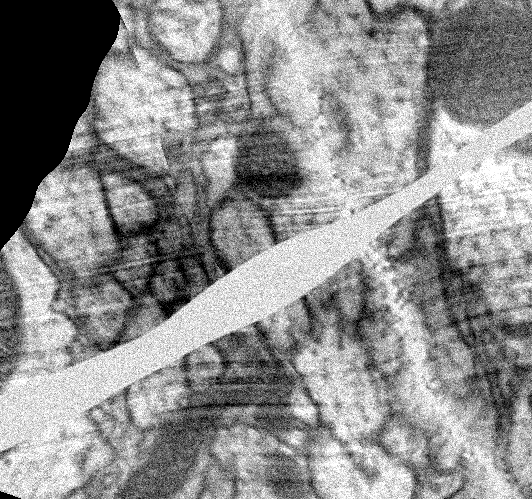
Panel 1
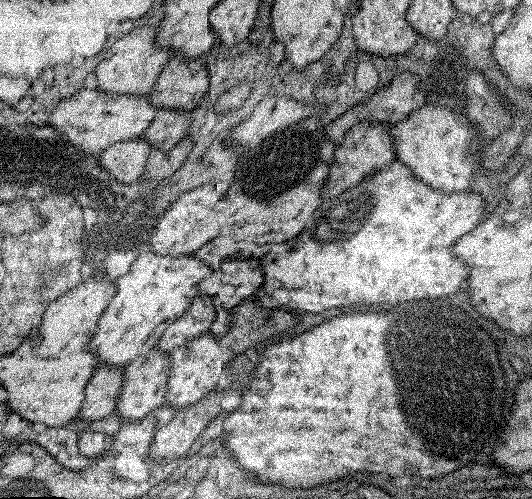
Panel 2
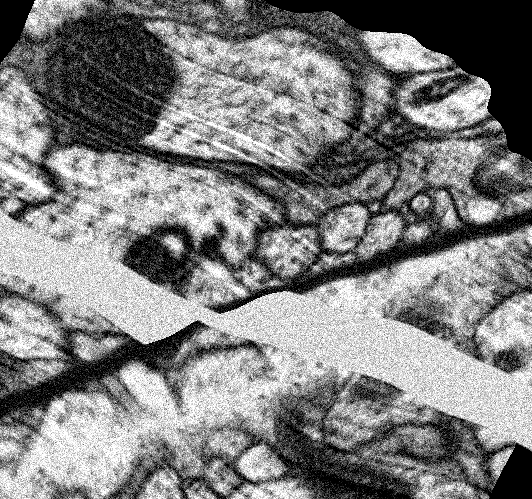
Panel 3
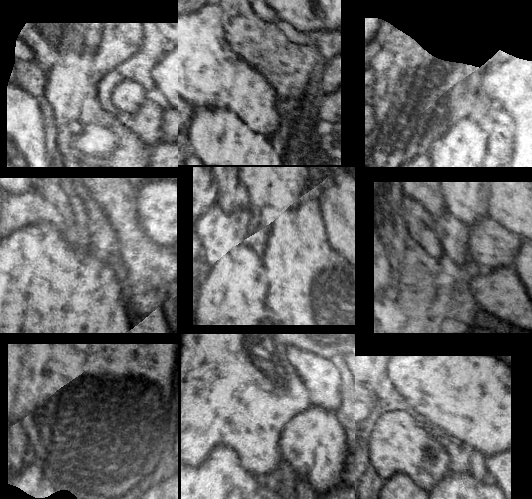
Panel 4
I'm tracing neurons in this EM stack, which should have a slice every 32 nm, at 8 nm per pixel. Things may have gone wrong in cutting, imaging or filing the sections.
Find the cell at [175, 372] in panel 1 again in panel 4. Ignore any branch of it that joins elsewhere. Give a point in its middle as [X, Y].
[456, 158]

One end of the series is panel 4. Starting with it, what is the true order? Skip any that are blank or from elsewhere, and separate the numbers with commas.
4, 2, 1, 3

